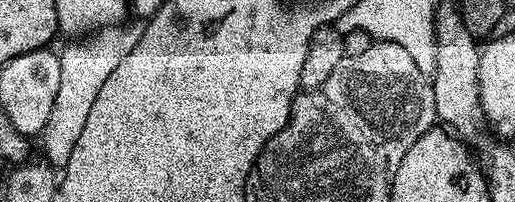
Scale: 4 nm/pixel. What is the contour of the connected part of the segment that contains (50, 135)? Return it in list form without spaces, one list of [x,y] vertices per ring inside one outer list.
[[[141,20],[135,22],[137,23],[131,25],[130,28],[125,27],[125,24],[102,26],[94,34],[70,41],[73,43],[67,45],[63,50],[60,49],[61,83],[49,120],[47,120],[46,128],[41,133],[41,140],[44,142],[43,148],[47,154],[45,155],[46,161],[54,169],[63,170],[65,168],[67,160],[71,158],[72,149],[75,148],[80,133],[83,132],[83,124],[87,124],[88,113],[91,112],[91,107],[95,104],[95,99],[99,96],[99,91],[103,88],[104,81],[107,80],[107,76],[111,76],[111,73],[115,72],[116,65],[123,60],[124,56],[131,54],[131,49],[135,48],[140,37],[143,36],[145,22]]]

